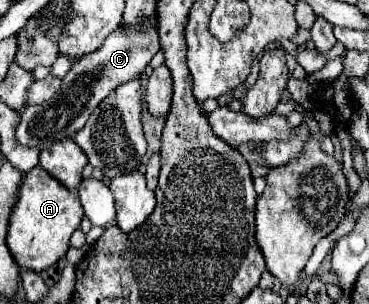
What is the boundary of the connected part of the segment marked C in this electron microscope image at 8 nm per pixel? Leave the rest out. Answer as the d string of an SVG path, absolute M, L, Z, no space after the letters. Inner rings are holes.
M156 19L144 21L146 31L132 27L128 29L116 29L106 37L106 41L96 49L94 53L82 57L70 73L62 79L60 89L54 93L54 97L42 105L28 105L22 109L22 121L16 129L16 139L26 147L38 147L44 149L46 145L52 145L54 141L62 141L66 137L72 137L78 129L82 129L94 111L98 103L122 81L130 81L138 77L144 67L150 63L156 51L160 51L160 39L158 39L158 27Z

